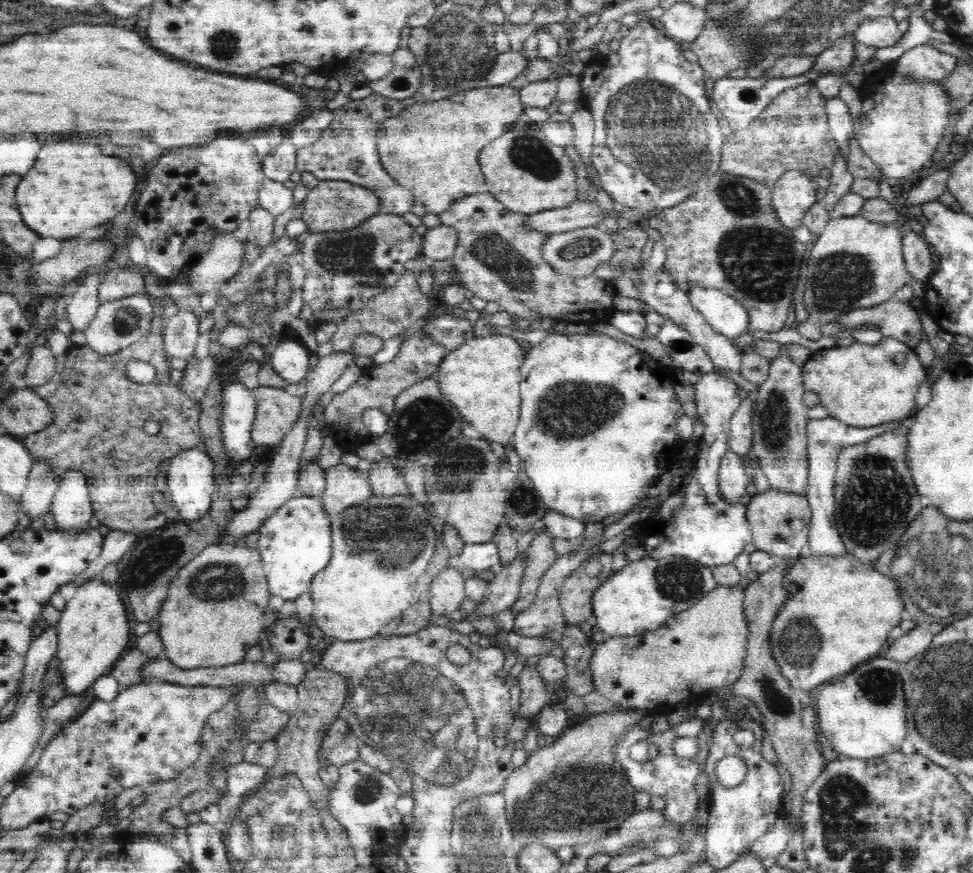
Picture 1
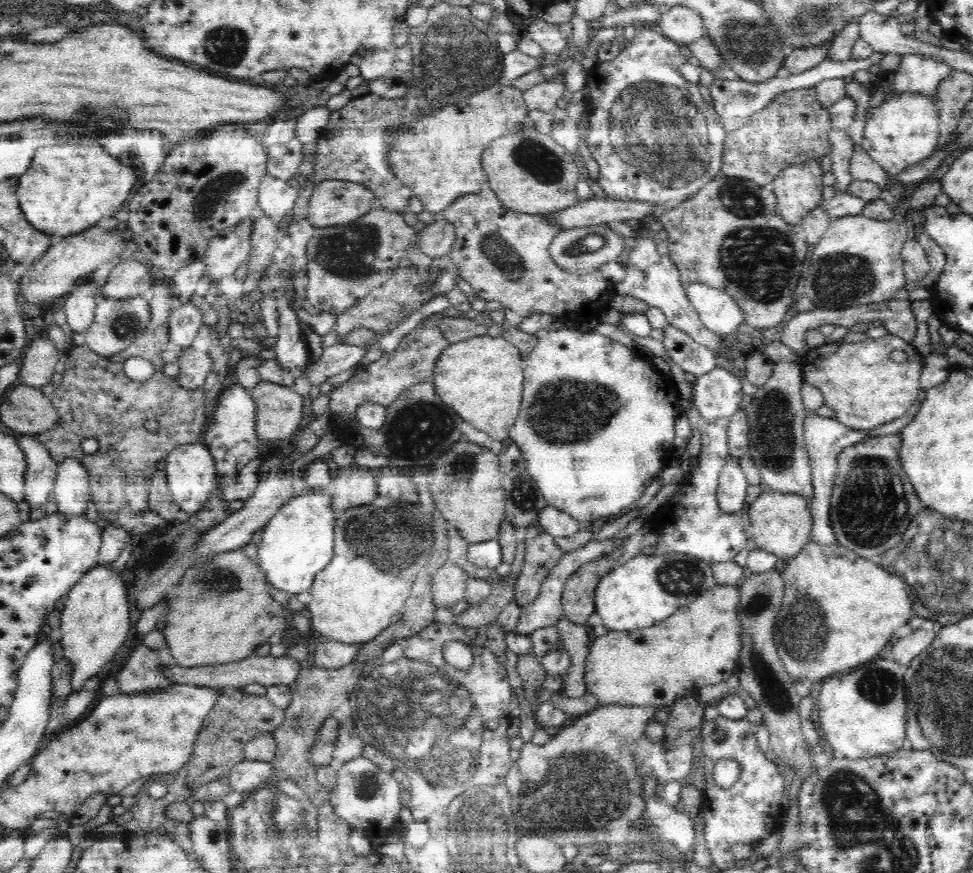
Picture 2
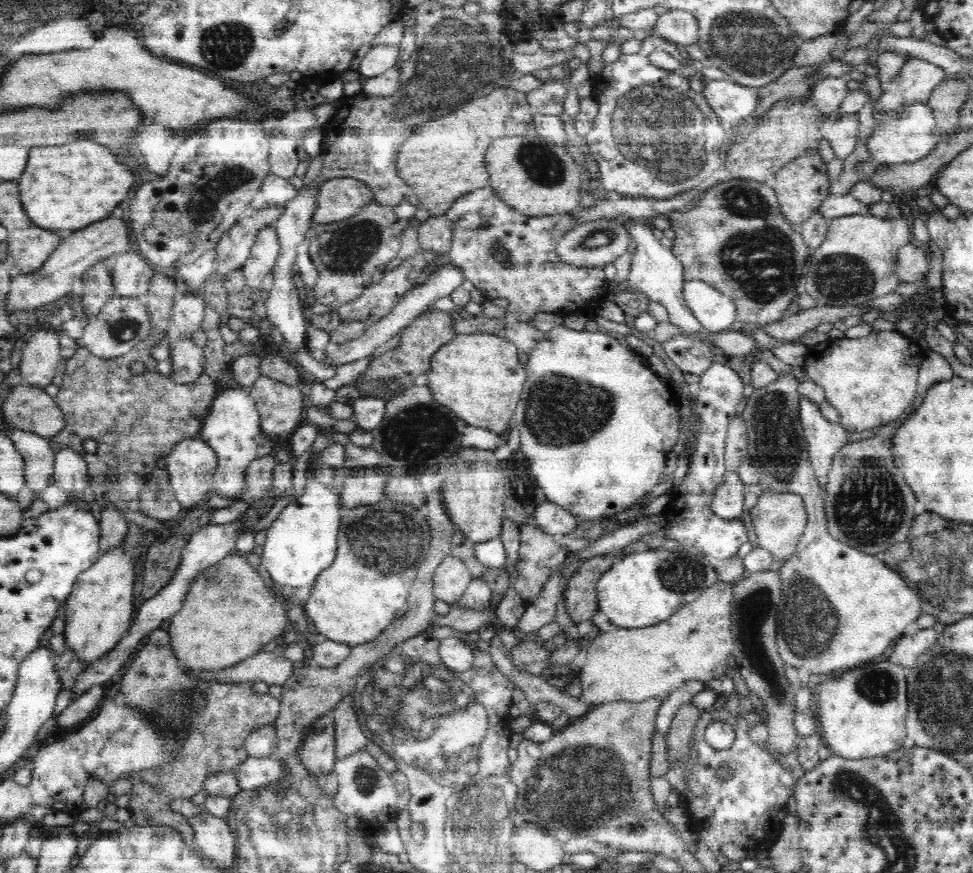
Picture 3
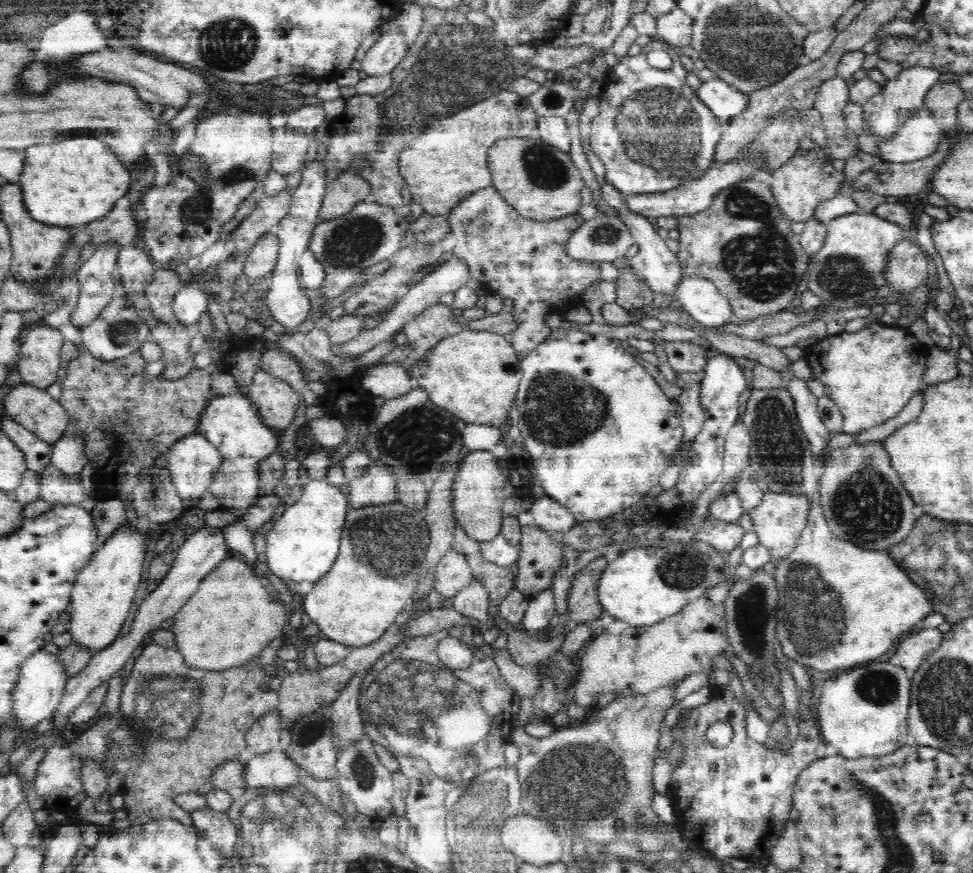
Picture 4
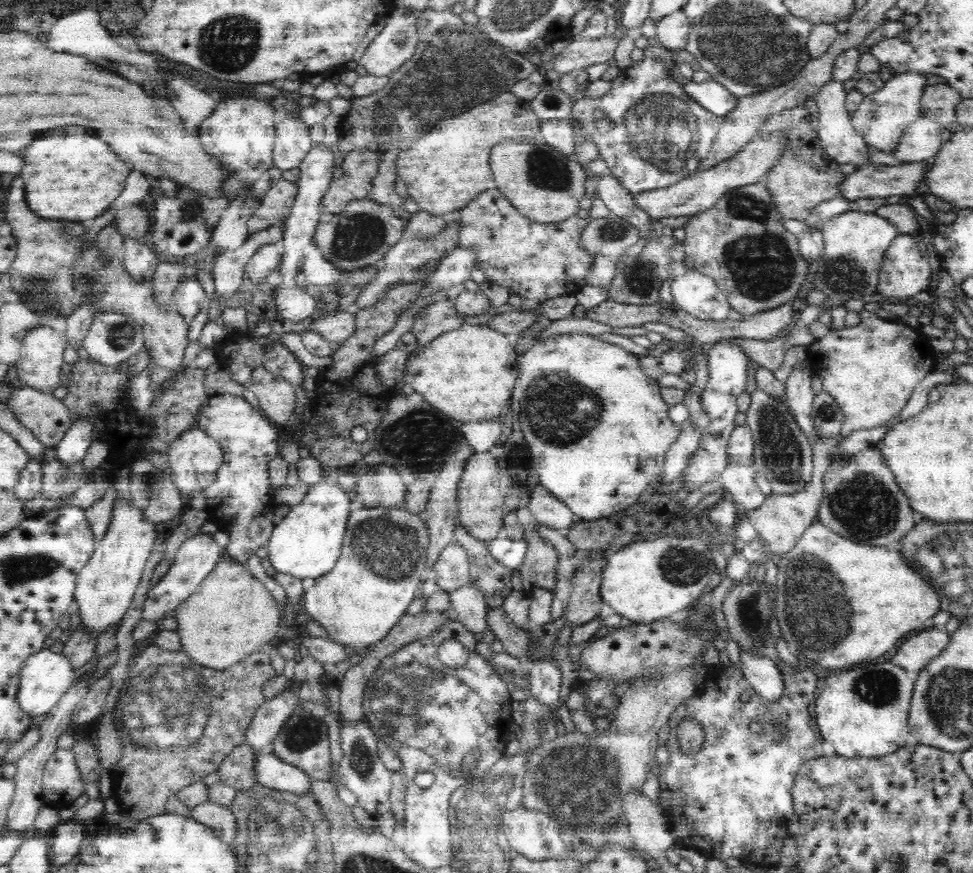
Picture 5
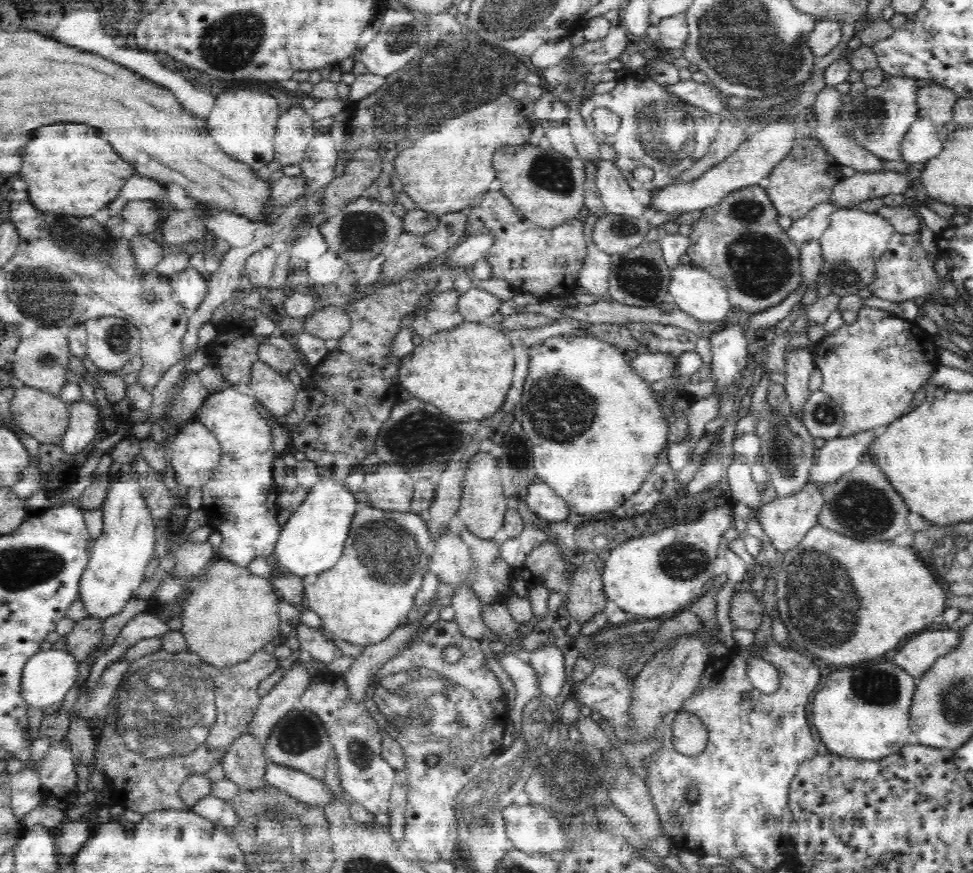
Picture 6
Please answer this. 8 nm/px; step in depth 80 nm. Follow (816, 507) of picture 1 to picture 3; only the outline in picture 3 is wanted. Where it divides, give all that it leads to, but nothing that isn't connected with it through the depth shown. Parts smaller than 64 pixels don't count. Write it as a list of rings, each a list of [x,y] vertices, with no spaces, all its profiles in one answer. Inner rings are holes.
[[[801,394],[799,413],[810,463],[821,490],[825,492],[833,459],[846,444],[852,443],[853,439],[839,422],[826,420],[820,412],[819,405],[803,398]]]

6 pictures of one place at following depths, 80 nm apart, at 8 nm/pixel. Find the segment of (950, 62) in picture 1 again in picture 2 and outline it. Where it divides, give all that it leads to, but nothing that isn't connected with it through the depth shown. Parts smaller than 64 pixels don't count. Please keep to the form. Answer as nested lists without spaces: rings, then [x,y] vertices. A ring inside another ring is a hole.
[[[906,53],[898,66],[890,86],[893,96],[914,92],[934,96],[941,82],[951,74],[950,64],[928,55]]]

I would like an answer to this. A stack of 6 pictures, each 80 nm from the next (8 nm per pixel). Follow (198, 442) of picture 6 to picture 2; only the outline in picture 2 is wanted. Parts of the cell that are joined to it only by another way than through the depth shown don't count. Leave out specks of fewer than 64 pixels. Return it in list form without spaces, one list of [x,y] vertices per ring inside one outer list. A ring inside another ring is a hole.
[[[186,444],[176,448],[167,457],[168,466],[165,474],[167,477],[167,486],[172,494],[174,503],[180,508],[182,518],[192,517],[204,509],[206,502],[212,496],[218,484],[216,462],[205,444]]]

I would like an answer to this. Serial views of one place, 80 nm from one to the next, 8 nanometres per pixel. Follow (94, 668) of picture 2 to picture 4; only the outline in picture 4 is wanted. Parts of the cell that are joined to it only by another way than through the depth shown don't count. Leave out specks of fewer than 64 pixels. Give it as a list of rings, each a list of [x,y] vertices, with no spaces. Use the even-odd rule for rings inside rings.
[[[127,520],[116,534],[99,546],[90,564],[78,574],[71,593],[71,619],[67,625],[71,642],[95,654],[118,638],[139,587],[144,557],[151,551],[151,541],[145,536]]]

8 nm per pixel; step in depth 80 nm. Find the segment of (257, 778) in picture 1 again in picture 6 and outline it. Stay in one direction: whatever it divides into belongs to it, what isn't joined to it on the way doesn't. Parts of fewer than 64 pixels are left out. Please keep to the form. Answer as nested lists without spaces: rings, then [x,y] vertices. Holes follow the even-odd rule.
[[[267,761],[264,771],[265,784],[276,787],[292,798],[322,807],[328,804],[334,795],[322,779],[312,778],[305,772]]]

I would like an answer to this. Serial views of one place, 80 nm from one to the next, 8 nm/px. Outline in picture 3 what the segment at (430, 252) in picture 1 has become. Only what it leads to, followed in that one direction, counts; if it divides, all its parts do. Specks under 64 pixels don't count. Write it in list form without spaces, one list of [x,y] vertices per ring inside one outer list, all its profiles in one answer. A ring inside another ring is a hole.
[[[445,214],[424,220],[415,230],[422,251],[442,253],[444,246],[453,240],[453,224]]]

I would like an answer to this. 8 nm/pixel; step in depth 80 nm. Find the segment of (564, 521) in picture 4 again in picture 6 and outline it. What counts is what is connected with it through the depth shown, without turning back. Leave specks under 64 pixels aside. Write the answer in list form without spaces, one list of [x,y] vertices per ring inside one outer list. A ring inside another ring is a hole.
[[[538,478],[528,487],[526,503],[534,515],[548,523],[568,521],[571,514],[563,498]]]

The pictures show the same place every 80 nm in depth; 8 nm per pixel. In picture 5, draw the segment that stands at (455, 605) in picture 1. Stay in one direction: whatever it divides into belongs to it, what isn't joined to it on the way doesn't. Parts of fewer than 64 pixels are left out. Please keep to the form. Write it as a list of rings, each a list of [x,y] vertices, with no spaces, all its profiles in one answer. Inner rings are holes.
[[[450,542],[433,564],[439,591],[452,592],[469,585],[471,580],[469,555],[457,542]]]

